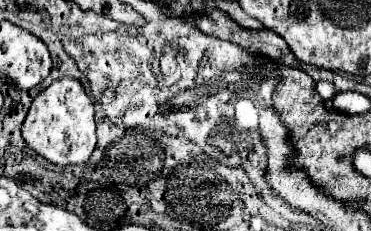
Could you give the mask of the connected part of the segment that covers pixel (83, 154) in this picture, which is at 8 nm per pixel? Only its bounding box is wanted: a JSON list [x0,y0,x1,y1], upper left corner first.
[22,77,96,165]

